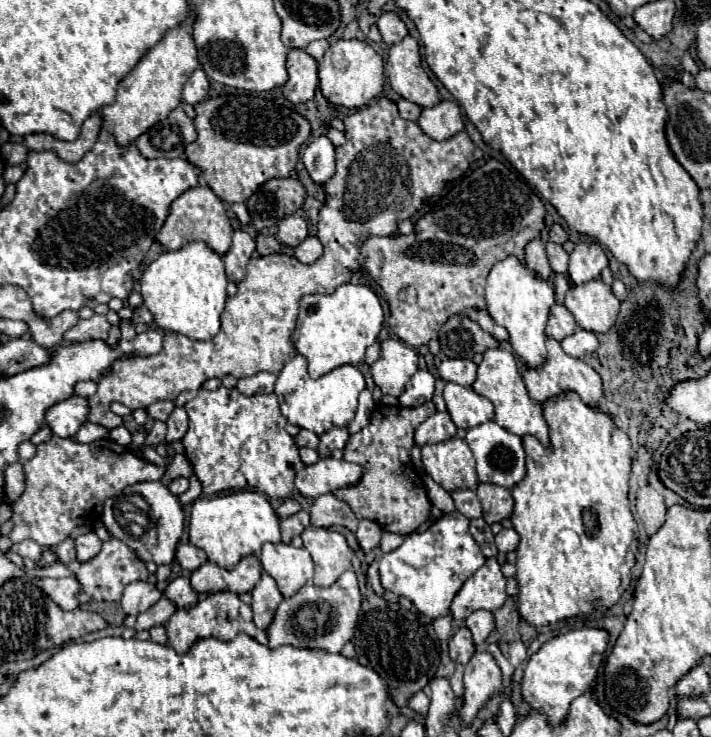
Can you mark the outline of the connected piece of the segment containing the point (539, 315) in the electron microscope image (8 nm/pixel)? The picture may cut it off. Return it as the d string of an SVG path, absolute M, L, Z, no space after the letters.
M506 258L506 260L498 262L492 268L492 272L488 274L486 304L488 304L488 314L492 316L492 320L508 330L510 344L512 344L516 356L528 368L542 366L546 362L544 328L546 328L550 306L554 304L552 280L548 280L548 282L538 280L518 258Z

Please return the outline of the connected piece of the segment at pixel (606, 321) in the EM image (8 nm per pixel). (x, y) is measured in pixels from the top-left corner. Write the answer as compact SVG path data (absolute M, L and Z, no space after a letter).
M602 280L572 286L566 292L564 306L572 312L578 326L590 332L608 332L620 310L618 298Z

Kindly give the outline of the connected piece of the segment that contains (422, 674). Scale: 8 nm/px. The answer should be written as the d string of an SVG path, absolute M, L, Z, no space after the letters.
M332 526L330 530L344 534L344 538L348 540L348 546L352 550L352 566L360 582L362 614L352 640L356 646L356 660L364 666L372 666L392 688L394 704L398 708L404 708L408 704L408 698L424 690L434 678L436 668L440 664L440 642L432 630L432 624L426 622L418 612L404 610L400 604L390 604L374 594L372 586L366 580L368 564L364 560L364 552L360 550L356 536L344 526Z

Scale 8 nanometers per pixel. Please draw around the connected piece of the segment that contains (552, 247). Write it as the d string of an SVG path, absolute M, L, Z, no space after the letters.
M548 242L546 244L546 254L548 254L548 260L550 260L552 270L556 274L566 274L566 270L568 270L568 254L564 252L564 248L560 244Z

